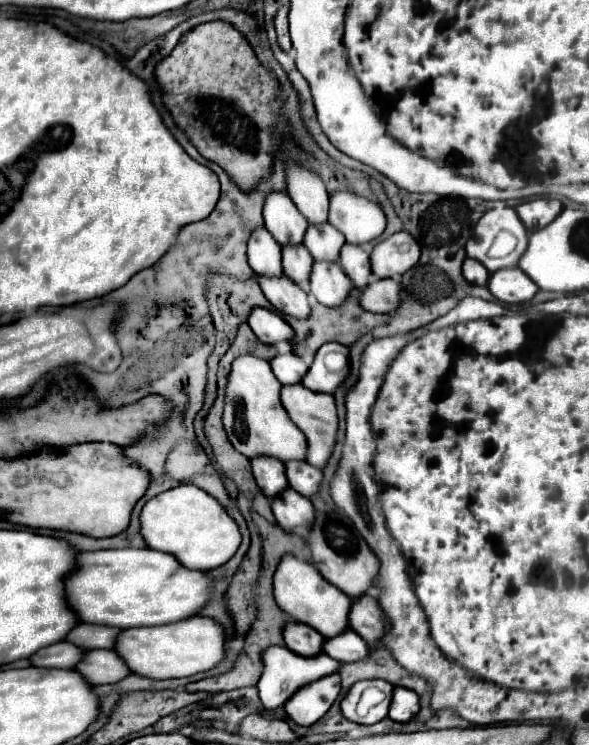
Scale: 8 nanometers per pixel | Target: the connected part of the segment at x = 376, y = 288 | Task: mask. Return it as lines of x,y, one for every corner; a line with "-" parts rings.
375,280
361,294
361,306
375,314
391,314
403,302
403,286
397,280

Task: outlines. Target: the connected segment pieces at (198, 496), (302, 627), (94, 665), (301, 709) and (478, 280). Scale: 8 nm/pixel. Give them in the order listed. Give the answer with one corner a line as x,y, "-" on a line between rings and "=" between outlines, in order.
181,484
151,498
141,510
141,534
153,550
175,554
183,566
213,570
233,558
241,546
241,530
217,498
193,484
=
299,622
287,626
287,630
283,630
283,638
289,650
293,650
295,654
307,656
307,658
321,654
323,644
325,644
325,638
317,634
317,630
313,630
307,624
299,624
=
91,650
75,666
75,670
79,670
93,686
113,684
131,674
127,662
115,650
=
331,674
319,682
311,682
311,686
305,686
295,696
291,696
285,704
285,712
299,726
311,726
325,716
339,692
341,678
339,674
=
467,258
465,264
463,264
463,276
467,278
467,282
471,284
477,284
477,286
487,286
487,280
489,280
489,272
483,264

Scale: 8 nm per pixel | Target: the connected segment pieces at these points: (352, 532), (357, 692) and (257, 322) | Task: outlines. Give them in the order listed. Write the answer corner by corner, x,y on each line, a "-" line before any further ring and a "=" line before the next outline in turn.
317,514
315,526
309,532
309,548
321,576
327,578
327,582
337,586
341,592
345,592
351,600
357,600
369,594
371,588
375,588
375,580
379,574
379,558
369,548
365,538
355,530
349,518
339,518
339,514
327,514
323,518
323,514
=
383,680
355,682
341,700
341,712
351,722
375,724
387,717
392,690
393,686
=
255,308
249,316
249,326
255,332
255,336
263,342
263,344
277,344
277,342
293,342
293,330
291,326
275,312
265,310
265,308

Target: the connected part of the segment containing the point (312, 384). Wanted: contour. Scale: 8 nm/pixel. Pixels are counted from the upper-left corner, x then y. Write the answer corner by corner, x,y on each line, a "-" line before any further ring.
337,342
323,344
317,354
315,362
309,368
307,376
303,378
303,386
313,392
333,394
339,384
349,376
349,348

